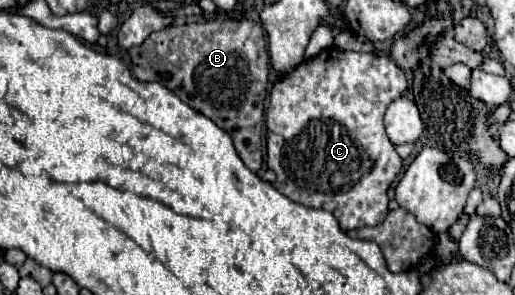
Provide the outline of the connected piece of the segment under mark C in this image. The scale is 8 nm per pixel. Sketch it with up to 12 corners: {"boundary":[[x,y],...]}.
{"boundary":[[329,47],[269,97],[291,201],[375,227],[403,159],[391,57]]}

